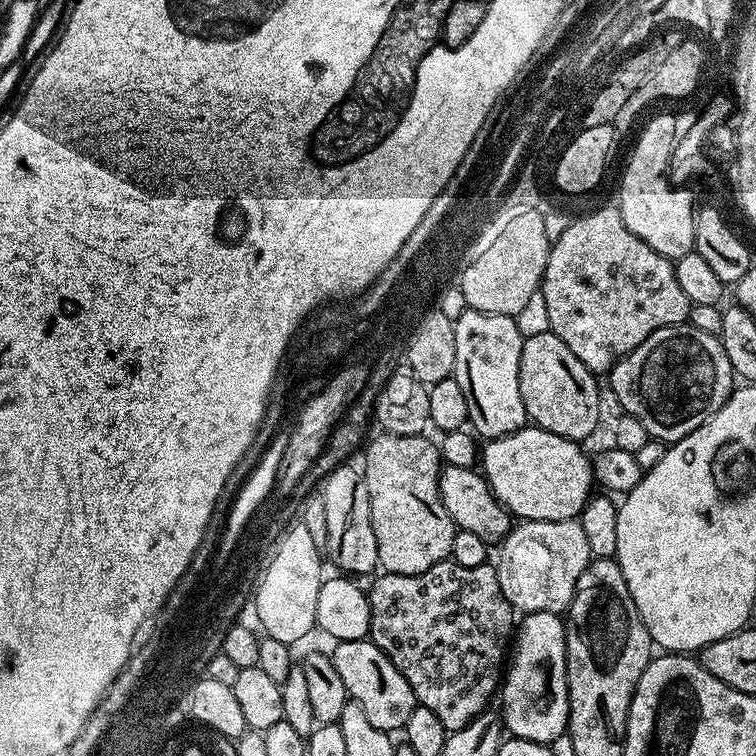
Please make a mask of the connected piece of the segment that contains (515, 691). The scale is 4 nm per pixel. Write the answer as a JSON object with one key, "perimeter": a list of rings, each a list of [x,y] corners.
{"perimeter":[[[530,612],[523,619],[515,629],[510,663],[502,676],[502,724],[509,737],[551,745],[568,726],[564,620],[554,612]]]}

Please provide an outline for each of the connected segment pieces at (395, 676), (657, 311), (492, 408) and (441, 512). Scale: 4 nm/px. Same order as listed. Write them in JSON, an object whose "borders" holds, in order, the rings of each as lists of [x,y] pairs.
{"borders":[[[[371,639],[342,640],[335,647],[330,652],[334,670],[338,670],[338,678],[342,678],[342,686],[346,686],[351,703],[362,706],[362,710],[366,710],[366,718],[370,718],[371,724],[378,726],[378,730],[399,733],[418,706],[414,690],[410,690],[410,682],[398,674],[394,662],[390,662],[390,658],[386,658]]],[[[616,206],[593,207],[592,212],[571,219],[562,236],[551,241],[540,293],[546,300],[551,332],[562,338],[570,351],[597,374],[611,372],[616,361],[629,356],[654,330],[685,323],[690,307],[676,281],[673,261],[658,254],[658,250],[650,250],[642,238],[630,234]]],[[[468,308],[455,321],[456,370],[454,375],[458,386],[462,386],[462,394],[466,394],[466,410],[471,431],[485,441],[497,440],[506,434],[514,434],[529,423],[526,406],[522,406],[522,390],[518,390],[518,362],[522,354],[524,338],[519,334],[516,317],[506,314],[486,314]]],[[[424,434],[379,435],[373,435],[362,452],[362,475],[370,494],[370,514],[374,538],[378,542],[379,567],[394,574],[422,574],[430,570],[430,566],[451,557],[458,531],[450,514],[446,514],[446,506],[442,506],[440,450]]]]}

